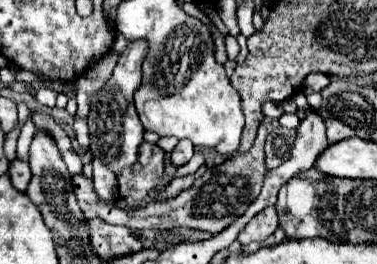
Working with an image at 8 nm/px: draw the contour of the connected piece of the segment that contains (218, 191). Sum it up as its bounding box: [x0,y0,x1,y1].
[73,118,279,234]

